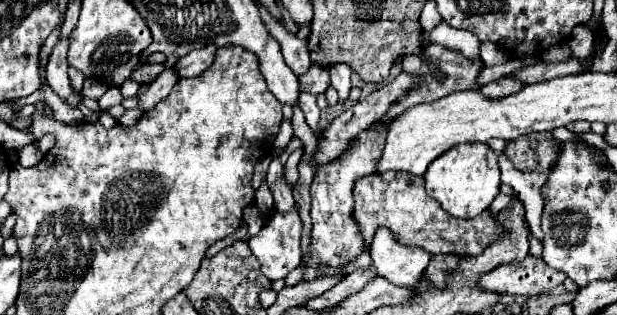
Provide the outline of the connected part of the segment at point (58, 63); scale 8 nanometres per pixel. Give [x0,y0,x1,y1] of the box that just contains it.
[46,39,80,105]

